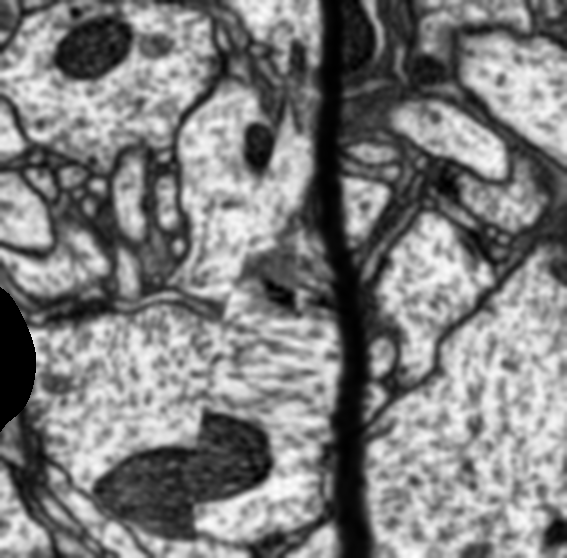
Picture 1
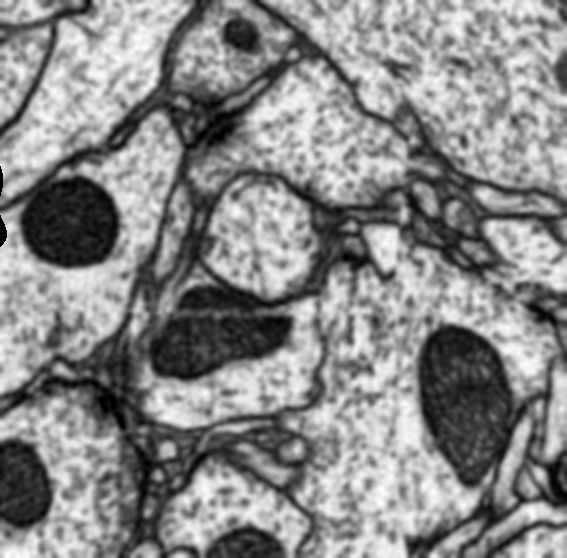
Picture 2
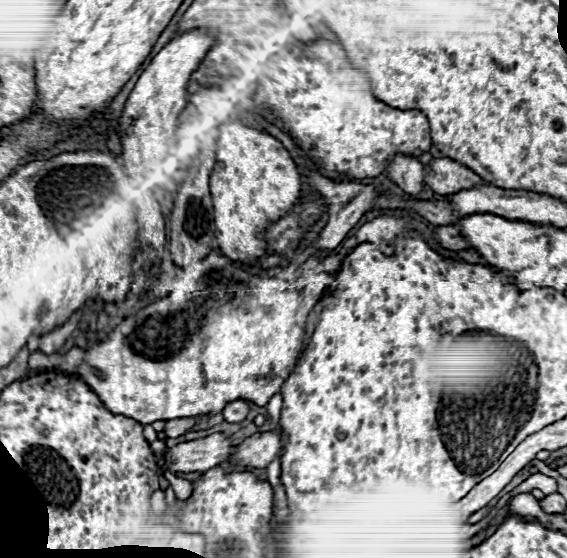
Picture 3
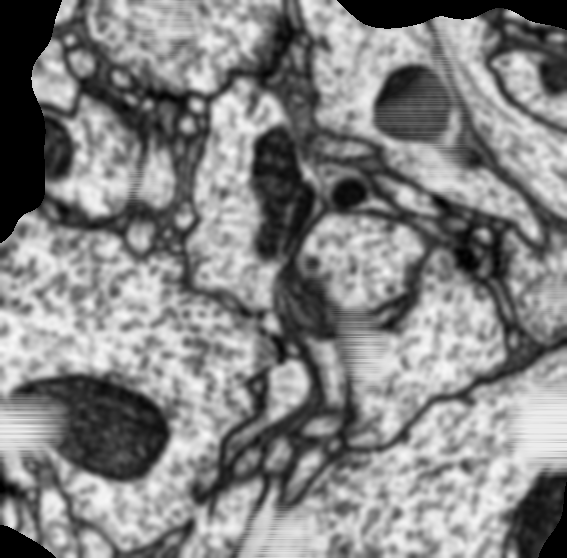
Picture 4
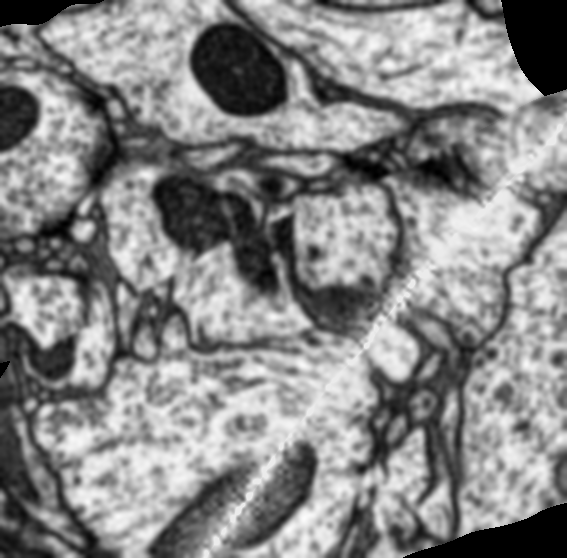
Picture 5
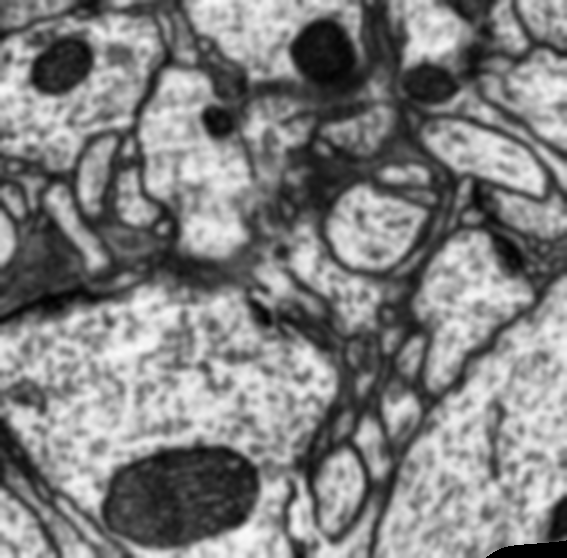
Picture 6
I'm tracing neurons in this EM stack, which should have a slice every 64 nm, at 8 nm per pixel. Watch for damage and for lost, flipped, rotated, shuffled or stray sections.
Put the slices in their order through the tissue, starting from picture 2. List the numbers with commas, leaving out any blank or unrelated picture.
2, 5, 4, 3, 1, 6

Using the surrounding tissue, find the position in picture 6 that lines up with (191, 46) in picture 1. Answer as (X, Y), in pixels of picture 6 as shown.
(144, 51)

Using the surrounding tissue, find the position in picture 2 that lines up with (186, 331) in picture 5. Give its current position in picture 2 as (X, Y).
(291, 406)

